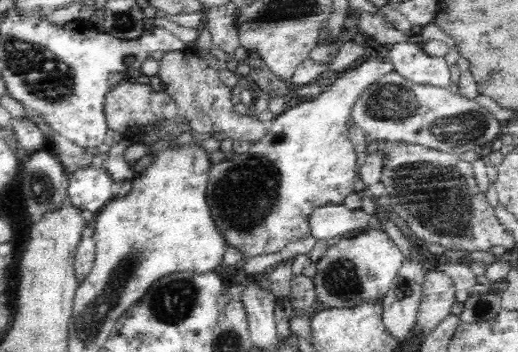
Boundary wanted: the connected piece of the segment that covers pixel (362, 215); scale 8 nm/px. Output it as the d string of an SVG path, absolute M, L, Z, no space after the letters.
M344 204L317 206L308 215L310 233L316 240L329 240L355 229L367 228L371 215L361 209L349 209Z

